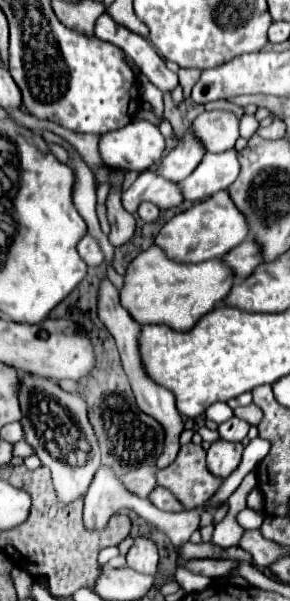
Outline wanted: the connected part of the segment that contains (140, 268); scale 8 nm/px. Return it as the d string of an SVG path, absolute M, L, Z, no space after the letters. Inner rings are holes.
M151 246L127 268L121 304L139 324L167 324L169 328L185 332L227 298L233 288L233 278L235 272L221 258L195 264L175 262L163 248Z

